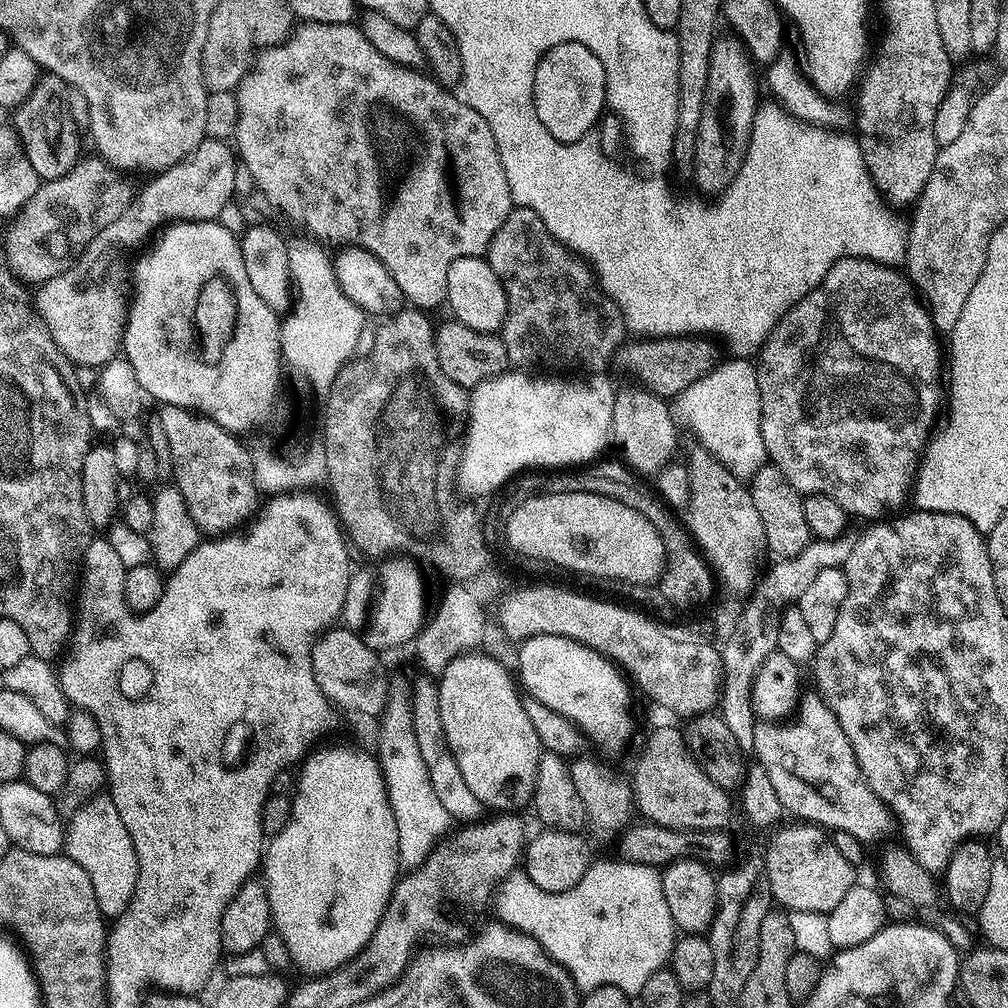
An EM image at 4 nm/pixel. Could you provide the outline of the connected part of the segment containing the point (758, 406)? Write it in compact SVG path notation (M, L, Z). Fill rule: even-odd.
M748 358L732 359L698 378L698 382L682 393L682 401L703 447L716 455L734 475L751 478L768 460L768 451L762 442L762 398L756 364Z

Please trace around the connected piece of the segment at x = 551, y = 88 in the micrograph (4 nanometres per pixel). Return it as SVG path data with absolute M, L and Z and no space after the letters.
M566 44L554 50L540 66L536 76L536 104L538 114L542 122L564 140L576 140L580 142L582 134L592 131L594 114L601 111L602 104L599 99L592 100L588 92L584 92L584 80L599 81L600 68L592 66L592 69L584 68L586 53L580 44Z

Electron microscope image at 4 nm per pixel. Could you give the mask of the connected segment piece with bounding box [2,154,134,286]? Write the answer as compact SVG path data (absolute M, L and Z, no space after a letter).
M91 155L85 160L84 157L77 159L74 167L62 174L62 178L43 181L34 198L19 216L9 223L12 225L8 228L8 237L5 238L2 248L8 254L9 267L29 285L39 286L74 267L76 260L88 249L92 239L105 235L113 222L132 205L134 187L132 188L131 182L124 177L127 175L99 155Z

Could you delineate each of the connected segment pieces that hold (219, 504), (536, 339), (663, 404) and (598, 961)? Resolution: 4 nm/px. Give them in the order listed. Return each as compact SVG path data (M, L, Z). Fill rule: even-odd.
M166 404L159 409L158 415L162 430L166 430L166 439L170 441L171 479L182 492L189 514L200 532L227 534L251 521L258 508L258 489L249 479L254 456L240 441L243 439L190 408Z
M513 207L490 242L486 259L506 290L508 314L502 339L513 369L547 370L552 374L605 371L620 343L621 348L625 343L624 316L601 288L589 262L555 240L534 210Z
M645 386L637 387L616 388L611 439L620 447L630 467L655 474L675 457L672 455L676 452L676 420L668 409L669 401L665 397L656 395Z
M619 858L597 859L580 881L565 892L538 890L524 871L511 872L498 890L494 908L500 911L504 919L501 921L507 927L535 940L584 994L602 986L618 986L628 997L639 997L650 974L661 971L669 963L678 936L676 924L670 918L670 906L666 906L666 894L662 894L661 873L645 864L630 864Z

